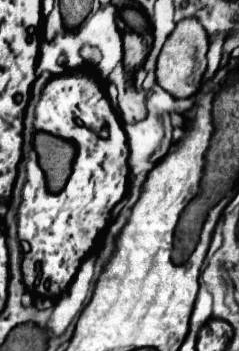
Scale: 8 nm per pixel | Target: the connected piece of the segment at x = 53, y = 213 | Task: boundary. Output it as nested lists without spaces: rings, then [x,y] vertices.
[[[74,69],[66,71],[64,75],[52,77],[44,91],[42,97],[36,105],[36,119],[34,127],[48,131],[52,135],[58,135],[62,139],[72,139],[80,151],[80,163],[72,165],[72,175],[66,183],[66,187],[58,193],[52,193],[46,185],[46,177],[38,163],[32,159],[28,161],[28,179],[22,189],[22,203],[18,209],[18,237],[30,243],[30,251],[24,253],[22,261],[22,275],[26,283],[26,291],[32,295],[40,297],[58,297],[62,291],[68,289],[72,283],[82,259],[94,249],[96,237],[106,229],[110,221],[110,211],[112,207],[124,197],[126,185],[128,185],[128,141],[124,133],[124,125],[120,123],[116,111],[110,105],[110,99],[106,95],[106,87],[102,79],[94,71],[84,71],[84,69]]]

